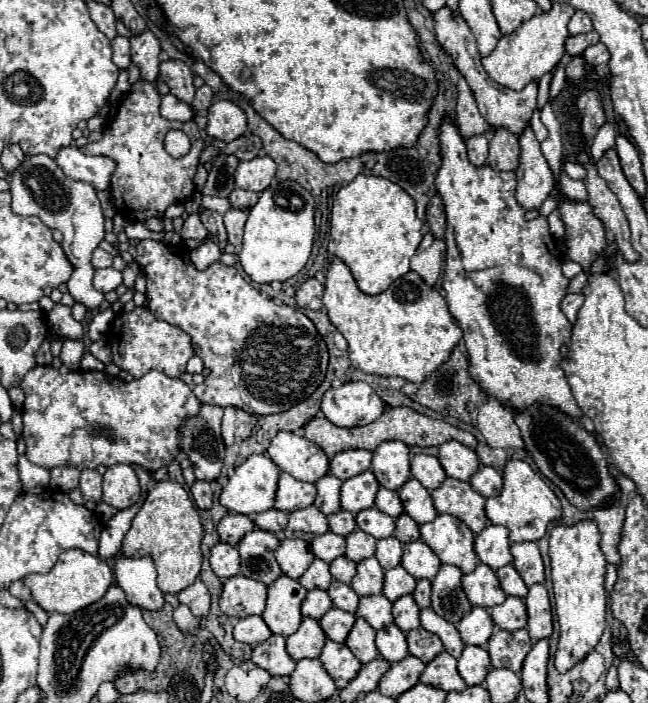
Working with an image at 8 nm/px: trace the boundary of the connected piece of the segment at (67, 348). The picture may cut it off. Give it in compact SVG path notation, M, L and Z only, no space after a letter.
M65 340L59 358L69 370L77 370L83 352L85 352L85 344L81 340Z

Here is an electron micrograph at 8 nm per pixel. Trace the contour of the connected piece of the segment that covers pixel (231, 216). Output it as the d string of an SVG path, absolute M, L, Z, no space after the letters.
M231 208L223 218L225 218L225 228L227 228L227 234L229 234L229 242L231 242L235 248L241 248L243 226L245 226L245 222L247 222L247 212L245 212L245 210Z

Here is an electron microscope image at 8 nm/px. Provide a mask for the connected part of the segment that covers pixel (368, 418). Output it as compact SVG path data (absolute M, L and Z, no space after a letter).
M345 382L325 392L321 412L335 426L355 428L375 422L385 412L385 402L365 382Z

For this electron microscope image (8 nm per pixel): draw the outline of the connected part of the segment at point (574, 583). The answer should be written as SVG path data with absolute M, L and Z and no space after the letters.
M581 520L573 526L557 524L549 536L549 556L551 556L551 576L555 590L555 608L561 624L559 648L555 654L555 668L559 672L571 670L579 660L583 660L599 642L605 630L607 594L605 594L605 554L599 548L601 534L595 520Z

